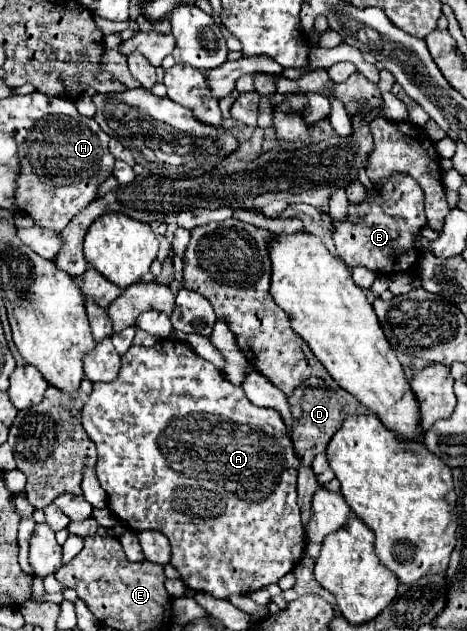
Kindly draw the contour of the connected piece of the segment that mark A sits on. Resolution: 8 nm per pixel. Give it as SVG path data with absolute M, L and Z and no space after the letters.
M167 338L159 340L155 346L131 346L125 356L121 356L121 370L113 382L93 382L93 392L89 396L89 402L81 410L81 422L89 438L97 446L97 478L101 488L107 492L107 508L113 512L113 516L129 530L141 532L141 530L157 530L165 534L173 548L171 564L179 570L183 576L183 582L197 590L213 594L215 598L227 598L229 594L245 594L259 588L265 588L269 584L279 582L287 572L291 572L297 562L305 556L305 528L301 524L299 504L297 504L297 468L299 458L293 450L289 430L281 416L271 408L257 408L251 404L243 392L241 386L233 386L227 382L227 378L217 370L211 362L199 358L193 348L181 340Z

